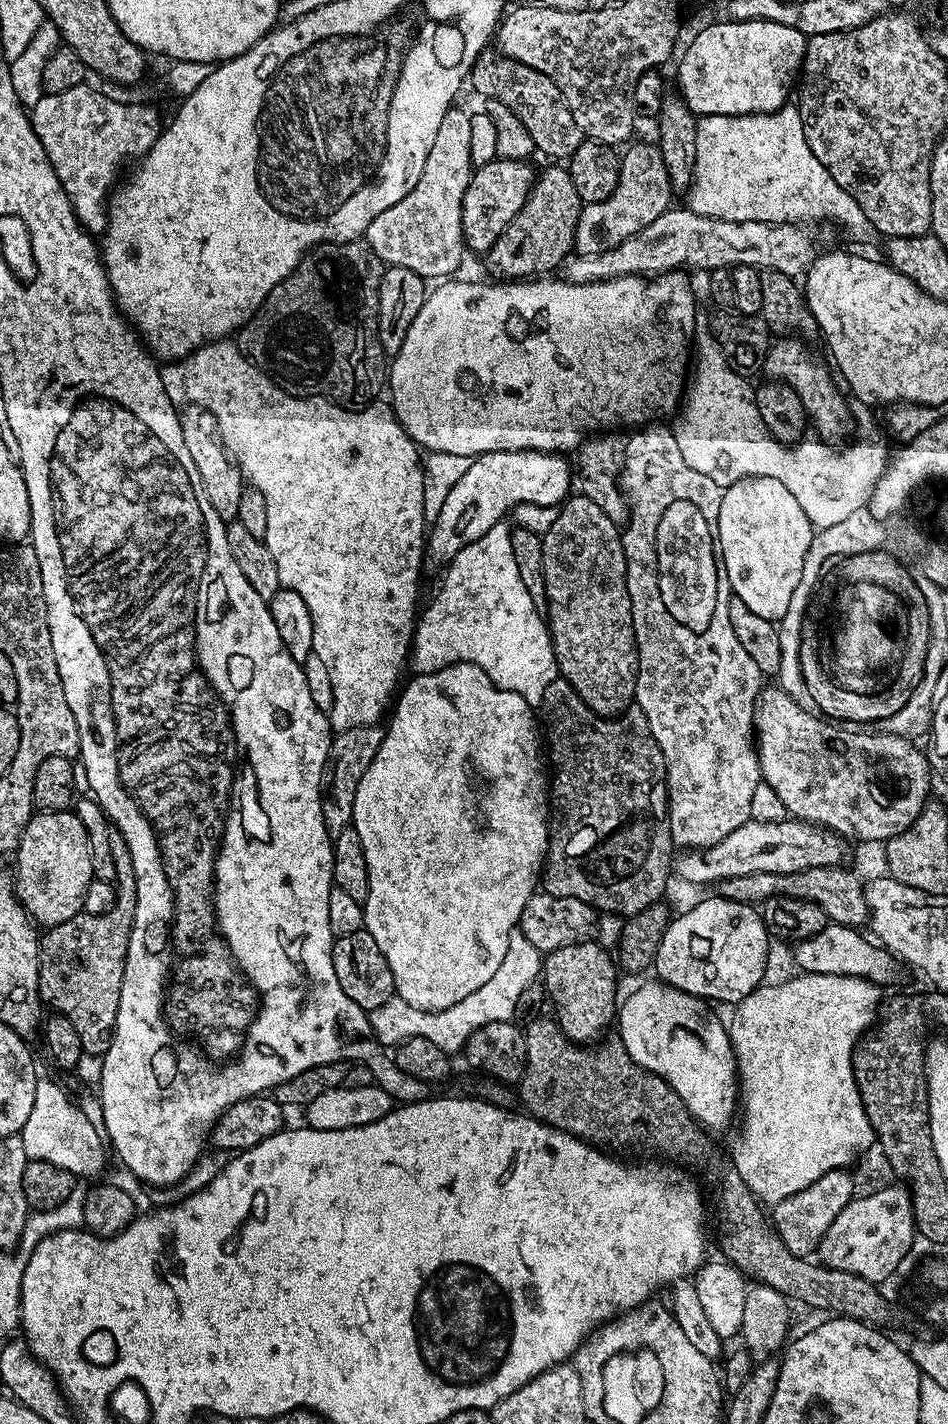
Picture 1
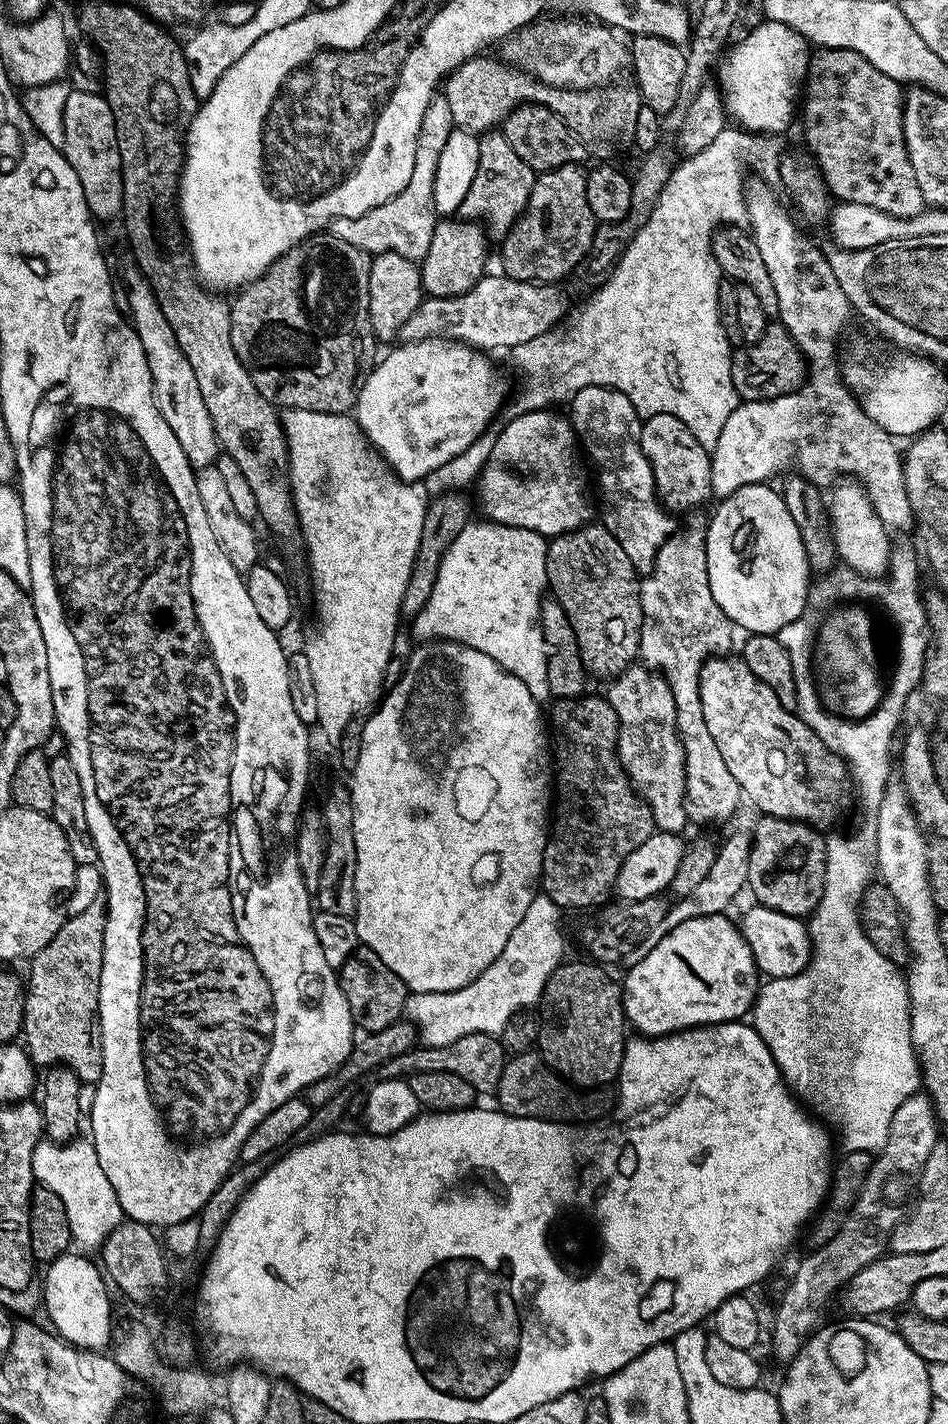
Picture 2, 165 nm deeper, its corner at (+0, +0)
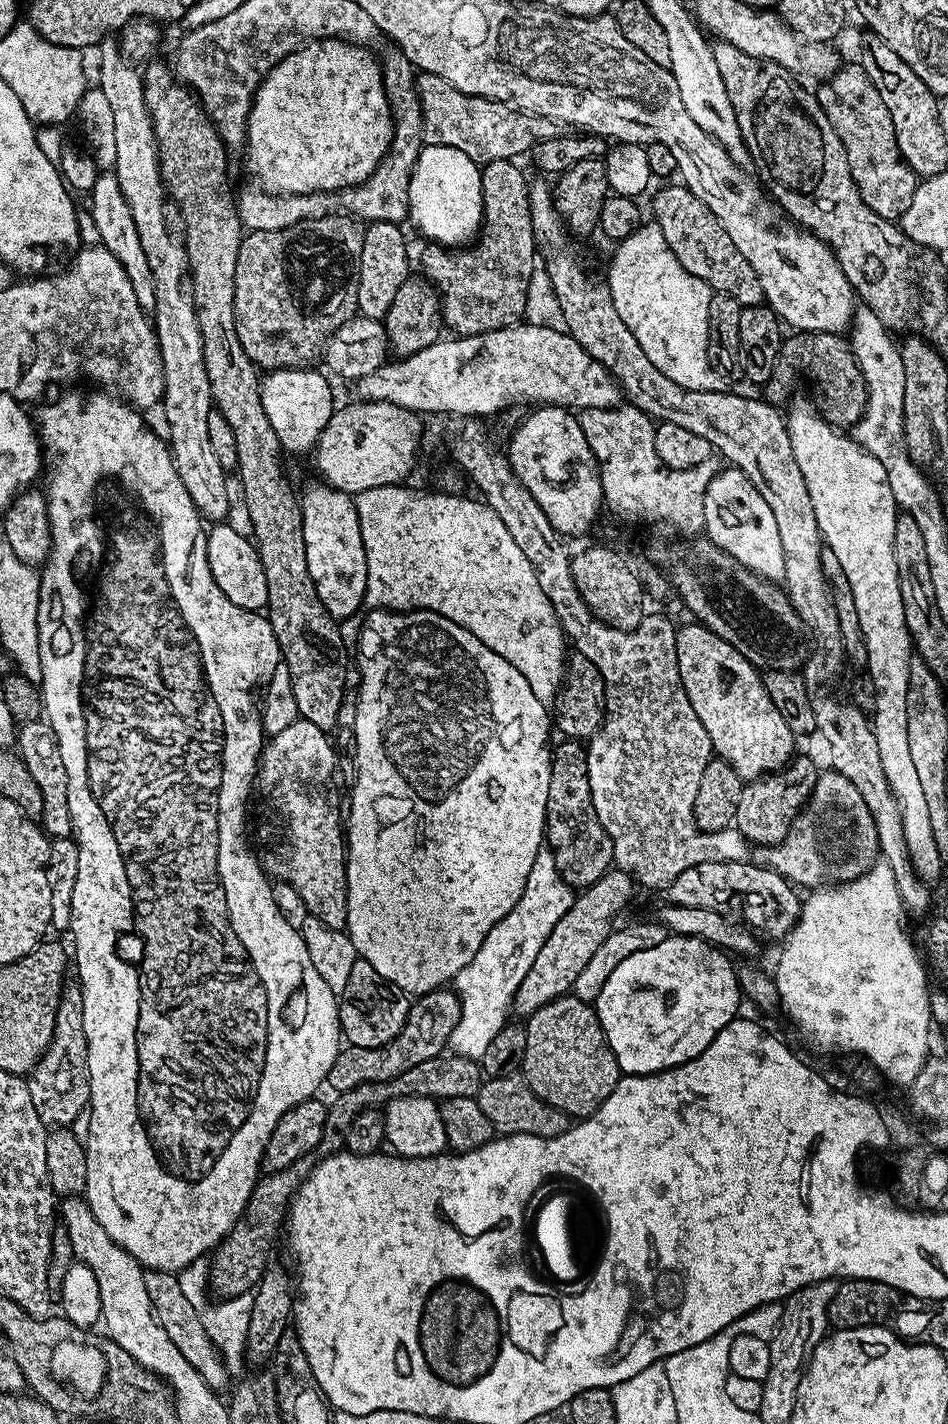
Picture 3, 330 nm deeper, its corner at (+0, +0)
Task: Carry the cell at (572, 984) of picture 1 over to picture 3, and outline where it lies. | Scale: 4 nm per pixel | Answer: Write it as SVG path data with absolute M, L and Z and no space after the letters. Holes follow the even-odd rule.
M565 994L546 1002L526 1020L526 1054L522 1065L522 1075L536 1095L541 1096L550 1106L562 1110L569 1118L583 1118L594 1114L610 1098L614 1086L622 1075L618 1062L610 1050L596 1016L595 1007L586 1001L580 1001L573 994Z

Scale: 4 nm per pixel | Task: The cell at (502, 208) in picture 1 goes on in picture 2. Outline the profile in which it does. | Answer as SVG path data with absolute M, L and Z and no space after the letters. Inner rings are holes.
M444 218L430 238L430 250L420 264L420 277L428 296L457 296L466 294L484 275L484 255L488 252L490 237L479 223L463 218Z

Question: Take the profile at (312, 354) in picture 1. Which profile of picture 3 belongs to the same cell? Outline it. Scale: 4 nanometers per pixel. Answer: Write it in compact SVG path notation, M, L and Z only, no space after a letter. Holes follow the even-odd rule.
M331 214L313 220L304 220L286 229L270 230L269 232L249 231L240 241L238 250L238 266L234 270L234 322L238 342L242 342L242 350L246 350L246 358L255 364L257 369L265 373L275 372L278 368L303 368L312 366L321 355L322 349L329 336L357 315L358 309L358 274L360 273L360 259L362 258L362 246L364 245L364 233L361 225L351 215Z

